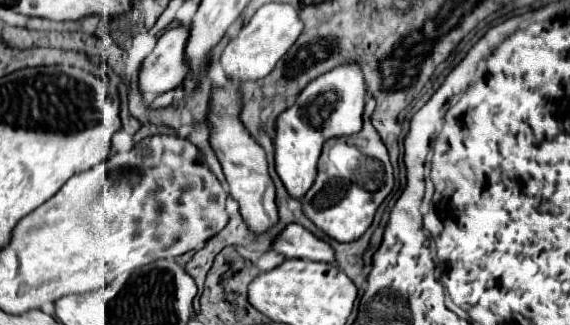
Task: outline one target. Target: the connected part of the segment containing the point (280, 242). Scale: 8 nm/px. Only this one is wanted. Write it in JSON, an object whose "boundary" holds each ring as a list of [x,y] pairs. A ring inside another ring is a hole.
{"boundary":[[[288,225],[274,241],[274,251],[286,255],[288,259],[298,257],[298,259],[310,259],[310,261],[326,261],[336,265],[334,259],[334,249],[318,239],[316,235],[312,235],[308,229],[304,229],[302,225]]]}

